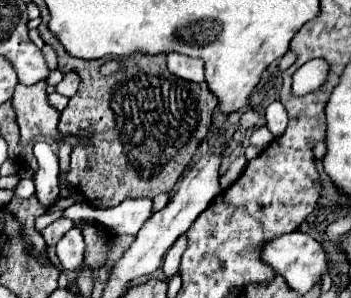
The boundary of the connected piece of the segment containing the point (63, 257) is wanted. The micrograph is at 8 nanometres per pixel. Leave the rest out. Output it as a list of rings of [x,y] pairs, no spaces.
[[[72,227],[56,245],[56,255],[66,271],[80,271],[84,261],[84,239],[82,231]]]

